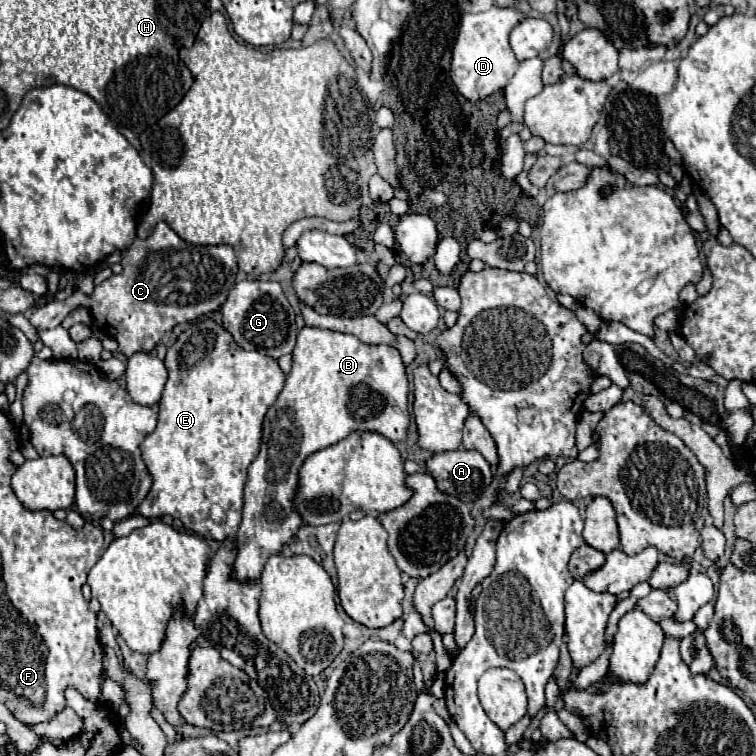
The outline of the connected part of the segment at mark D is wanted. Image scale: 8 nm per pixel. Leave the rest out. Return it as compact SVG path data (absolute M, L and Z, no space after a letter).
M498 5L490 7L490 11L484 11L484 13L464 15L460 33L452 49L450 77L466 99L478 101L508 85L508 81L518 69L518 61L510 49L508 35L520 23L522 17L524 13L518 7L498 7Z

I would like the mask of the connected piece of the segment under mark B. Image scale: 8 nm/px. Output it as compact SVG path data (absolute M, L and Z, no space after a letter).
M304 327L298 333L296 347L292 351L294 363L286 377L284 389L276 403L268 409L264 419L264 437L258 457L248 469L248 483L244 489L242 523L236 533L236 559L232 563L232 577L240 583L256 581L270 555L282 551L284 545L296 541L296 533L302 527L300 515L294 511L294 499L298 491L298 471L302 463L316 451L330 447L346 439L352 431L374 431L400 443L408 437L410 413L408 413L408 377L400 353L388 345L366 345L354 335L336 333L318 327Z

